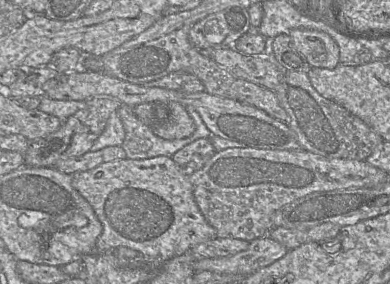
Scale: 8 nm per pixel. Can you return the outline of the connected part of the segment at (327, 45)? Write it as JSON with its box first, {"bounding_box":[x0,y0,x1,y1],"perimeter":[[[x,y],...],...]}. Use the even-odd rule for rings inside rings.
{"bounding_box":[289,28,340,69],"perimeter":[[[299,28],[290,31],[289,35],[311,67],[333,69],[340,63],[339,47],[327,33]]]}

